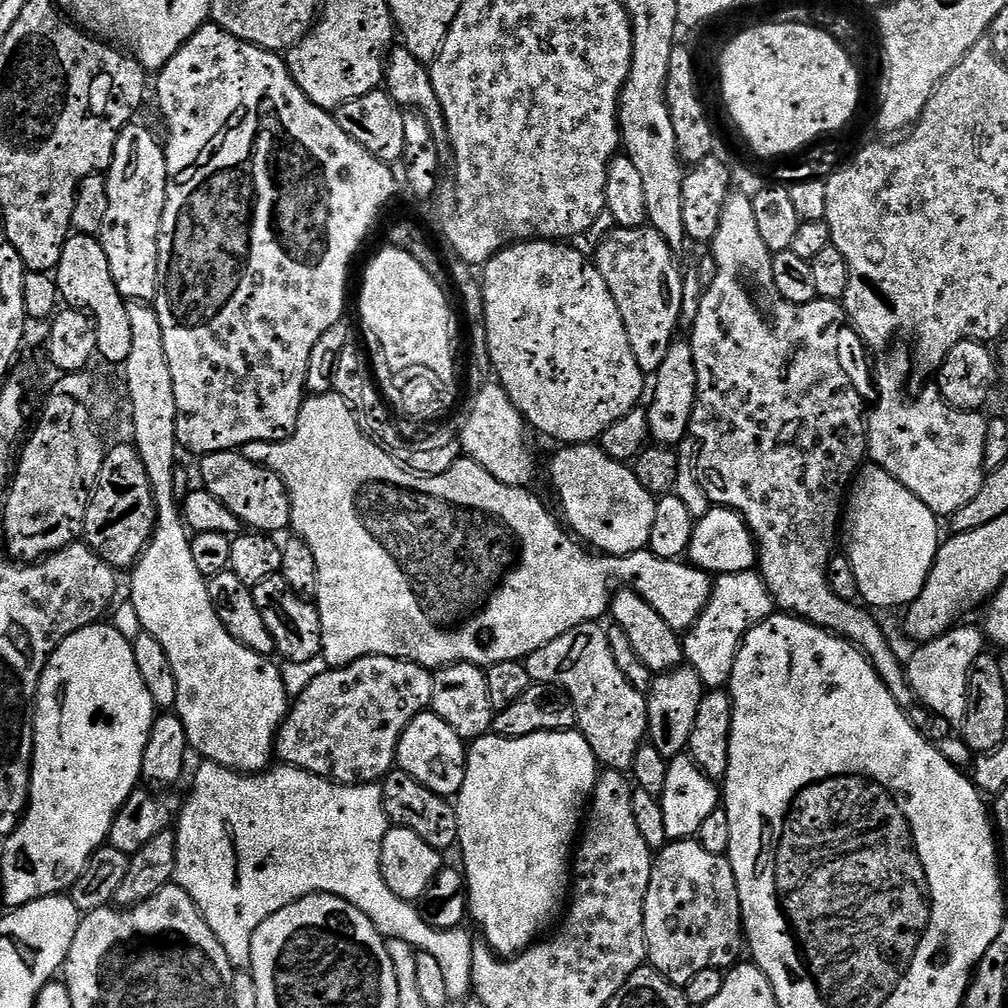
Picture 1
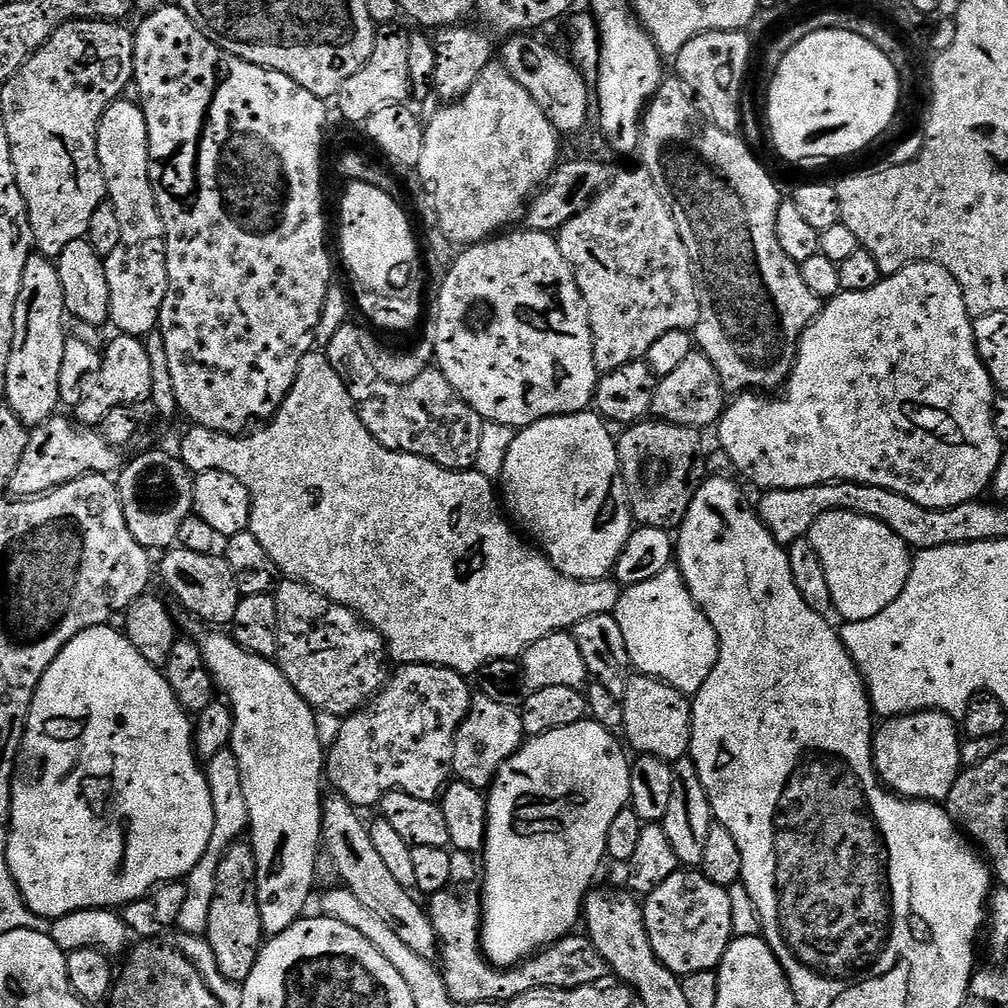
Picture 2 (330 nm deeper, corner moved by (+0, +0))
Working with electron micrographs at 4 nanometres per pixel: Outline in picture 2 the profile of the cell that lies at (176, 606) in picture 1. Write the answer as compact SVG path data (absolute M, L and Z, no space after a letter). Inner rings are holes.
M204 630L208 632L204 632L200 636L200 640L198 639L198 647L200 649L200 653L202 654L202 658L206 662L206 666L210 670L210 674L212 675L212 683L218 689L219 695L223 697L226 701L229 708L232 710L232 717L234 718L234 730L232 731L232 742L230 745L230 751L234 754L234 758L238 762L238 770L240 771L240 777L242 778L242 794L246 798L246 810L248 811L248 827L247 831L252 832L252 837L250 837L250 843L252 845L252 853L254 854L254 858L256 859L256 893L258 894L258 910L260 911L260 917L262 918L262 926L264 927L265 937L271 938L273 936L277 936L278 934L282 934L282 930L286 930L290 927L291 924L295 924L297 920L301 919L305 915L304 907L308 904L308 899L312 896L312 883L316 880L316 859L319 856L322 856L322 818L324 817L324 806L322 803L322 791L320 792L320 780L322 784L322 777L326 772L326 748L320 744L318 740L318 731L315 725L315 718L317 713L312 709L311 706L307 702L305 702L301 696L298 694L298 690L294 690L294 686L290 686L290 682L286 678L286 674L282 674L282 670L280 669L279 664L276 663L275 659L259 656L258 654L254 654L253 652L247 652L241 644L237 640L233 640L231 635L222 633L220 630Z

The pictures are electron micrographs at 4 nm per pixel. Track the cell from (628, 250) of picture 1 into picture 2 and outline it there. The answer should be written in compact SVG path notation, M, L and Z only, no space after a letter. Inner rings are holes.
M637 166L629 172L617 171L611 184L588 203L586 210L562 225L558 243L588 307L597 373L613 372L636 360L644 360L650 346L654 346L662 334L695 329L700 317L697 271L682 242L682 234L678 234L678 222L674 222L674 214L670 214L670 206L666 206L666 198L662 198L658 186L654 186L654 178L647 168Z

